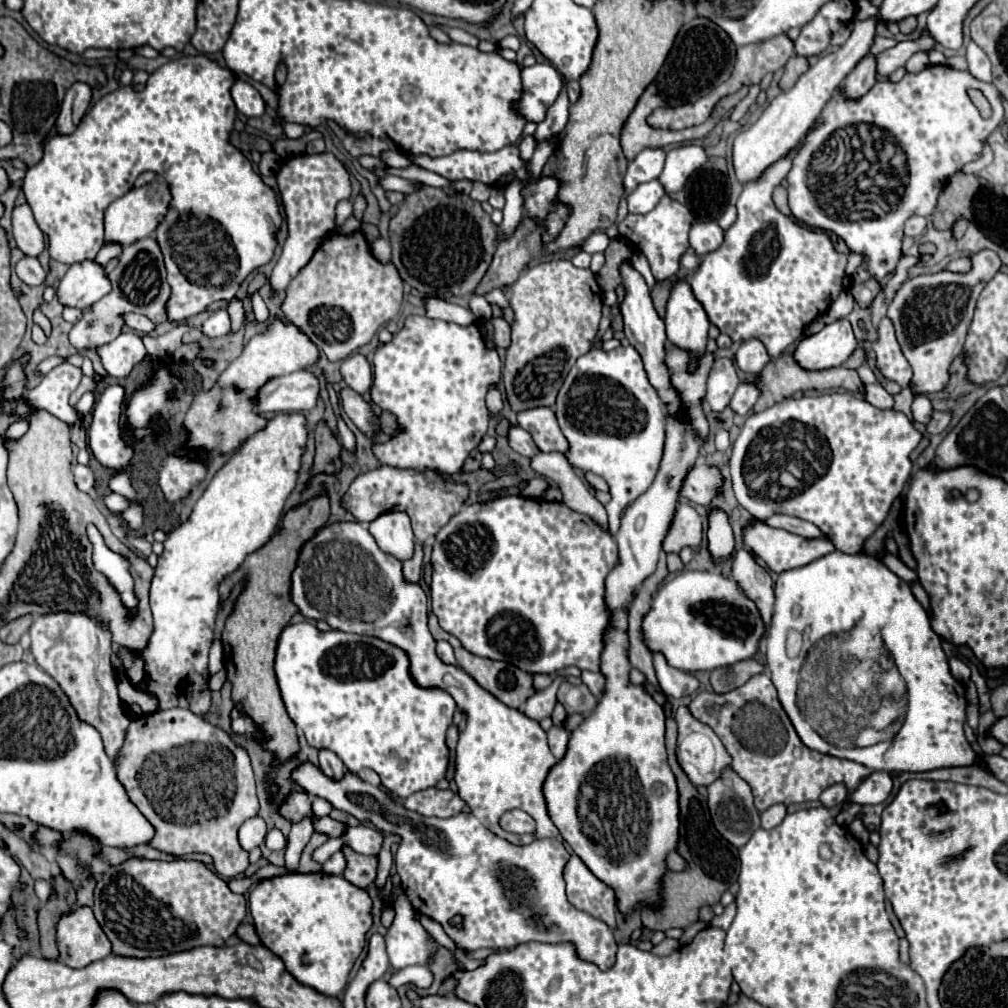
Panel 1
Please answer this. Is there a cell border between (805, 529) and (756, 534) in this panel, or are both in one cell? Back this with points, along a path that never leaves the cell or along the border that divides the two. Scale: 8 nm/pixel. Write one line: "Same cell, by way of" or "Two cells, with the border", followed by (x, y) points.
Two cells, with the border (762, 520), (769, 527), (785, 529), (789, 533), (794, 533), (807, 539), (826, 538)

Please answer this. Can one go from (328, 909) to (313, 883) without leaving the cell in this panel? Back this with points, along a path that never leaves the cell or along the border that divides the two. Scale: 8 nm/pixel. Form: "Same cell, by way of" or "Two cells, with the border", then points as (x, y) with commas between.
Same cell, by way of (328, 904)

